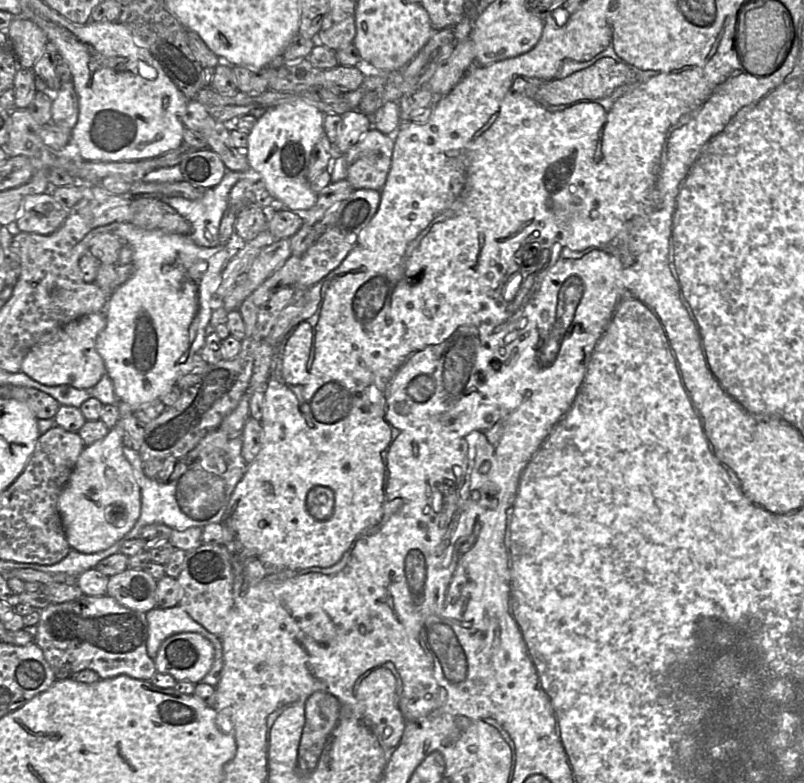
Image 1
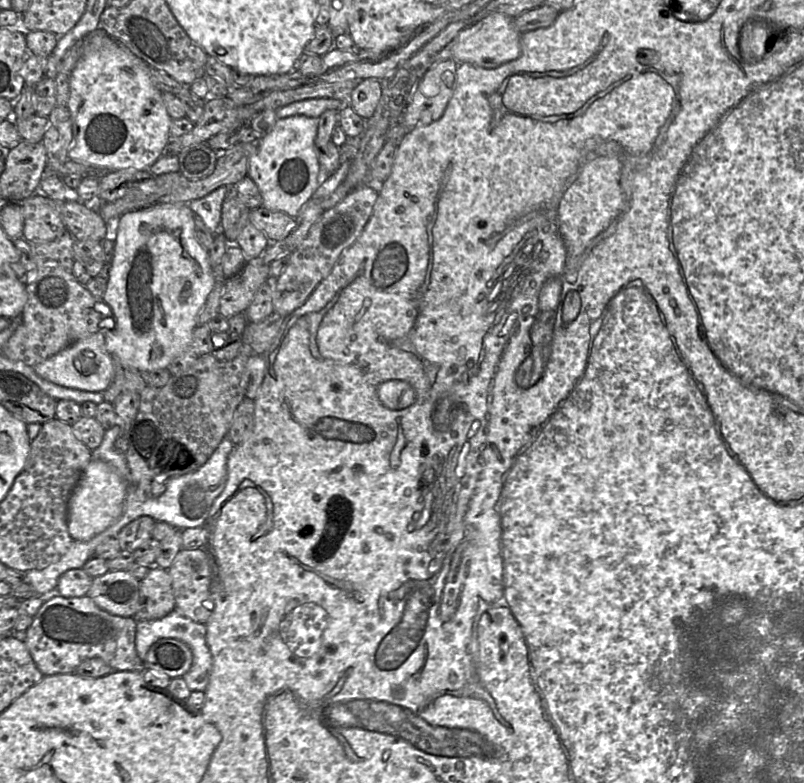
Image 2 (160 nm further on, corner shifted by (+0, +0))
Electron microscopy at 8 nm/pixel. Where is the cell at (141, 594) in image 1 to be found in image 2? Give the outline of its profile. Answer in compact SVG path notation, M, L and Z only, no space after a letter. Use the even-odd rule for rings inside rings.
M108 571L93 578L86 596L112 615L133 617L140 608L139 584L128 571Z

